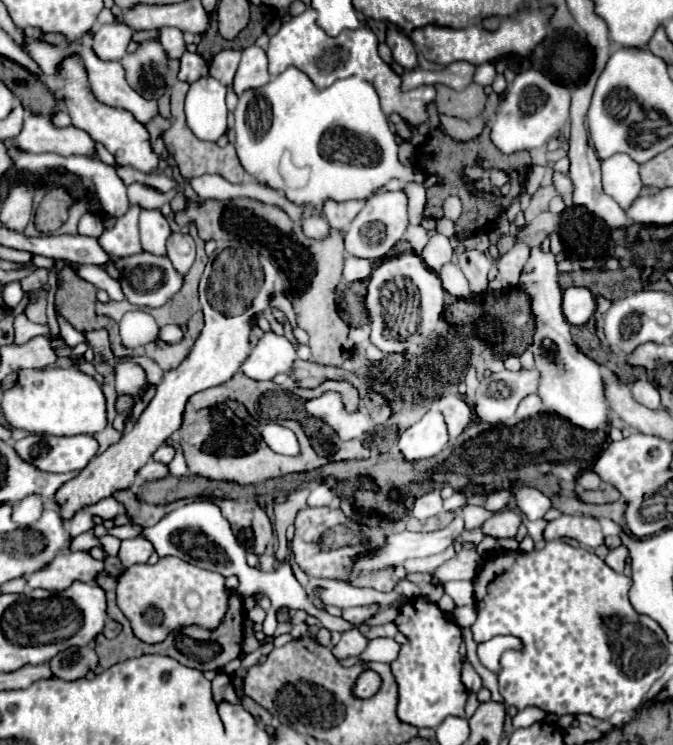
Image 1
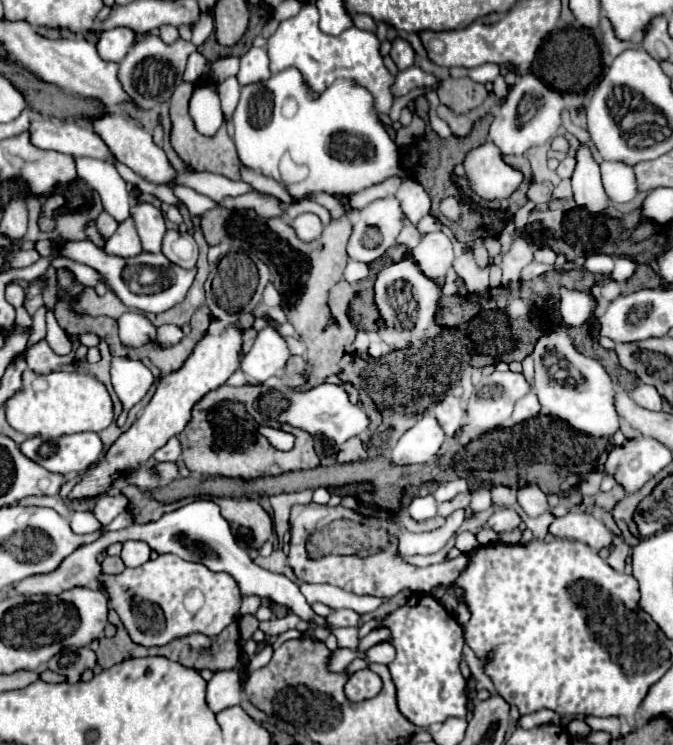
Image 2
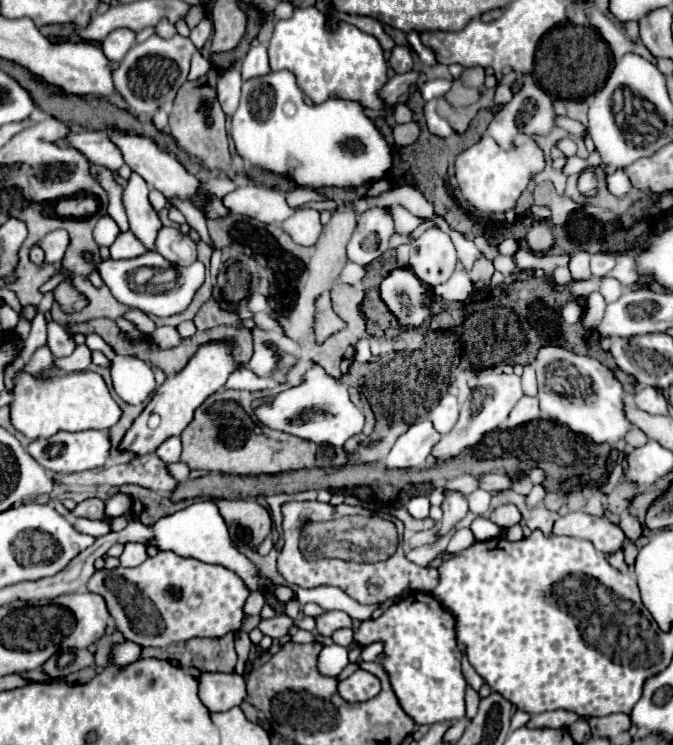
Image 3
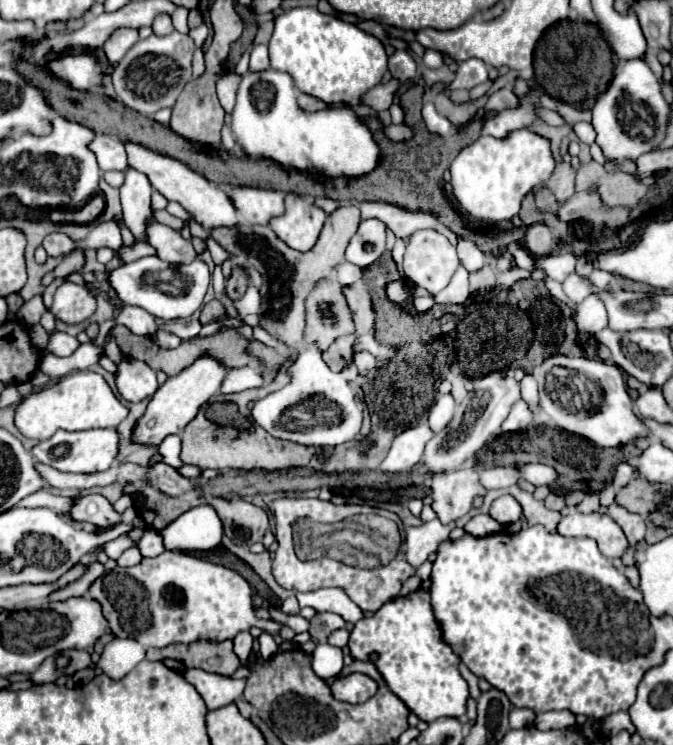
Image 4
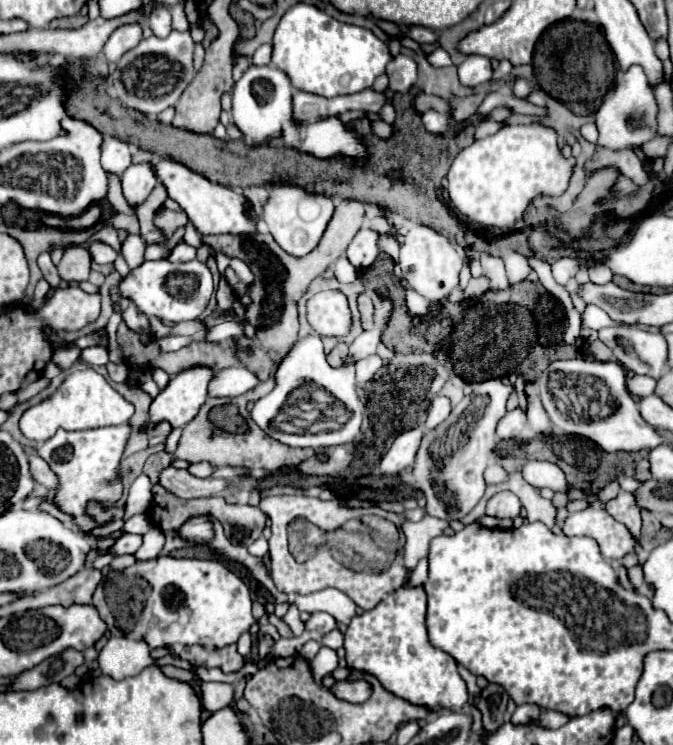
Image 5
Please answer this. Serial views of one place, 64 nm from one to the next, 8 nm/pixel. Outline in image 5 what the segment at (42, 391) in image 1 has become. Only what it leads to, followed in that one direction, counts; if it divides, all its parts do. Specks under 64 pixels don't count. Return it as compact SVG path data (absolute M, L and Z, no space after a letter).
M92 368L72 370L62 386L52 394L52 398L32 406L20 418L20 430L28 440L46 442L56 434L58 428L64 430L88 430L100 426L116 426L124 424L132 418L134 404L130 404L122 394L118 394L106 380Z

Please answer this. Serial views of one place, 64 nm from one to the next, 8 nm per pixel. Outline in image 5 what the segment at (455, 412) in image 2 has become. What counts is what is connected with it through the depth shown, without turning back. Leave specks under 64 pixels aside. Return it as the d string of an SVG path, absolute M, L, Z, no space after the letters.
M434 398L430 402L430 408L428 408L428 418L426 418L426 428L432 430L436 428L440 422L444 422L450 414L450 402L446 398Z

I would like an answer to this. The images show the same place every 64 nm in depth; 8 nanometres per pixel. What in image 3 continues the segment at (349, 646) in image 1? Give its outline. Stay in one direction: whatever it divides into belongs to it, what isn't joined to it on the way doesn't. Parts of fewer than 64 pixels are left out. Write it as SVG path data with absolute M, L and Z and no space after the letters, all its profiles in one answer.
M342 628L342 630L336 630L332 634L332 640L334 640L334 644L348 648L348 646L352 646L352 636L354 636L354 632L350 628Z

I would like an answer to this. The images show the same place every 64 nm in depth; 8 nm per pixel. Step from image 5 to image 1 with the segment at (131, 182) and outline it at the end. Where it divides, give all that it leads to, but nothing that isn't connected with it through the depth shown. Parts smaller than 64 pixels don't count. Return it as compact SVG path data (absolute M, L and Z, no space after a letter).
M140 210L140 240L144 252L162 256L166 254L166 238L170 236L168 218L162 216L160 210Z

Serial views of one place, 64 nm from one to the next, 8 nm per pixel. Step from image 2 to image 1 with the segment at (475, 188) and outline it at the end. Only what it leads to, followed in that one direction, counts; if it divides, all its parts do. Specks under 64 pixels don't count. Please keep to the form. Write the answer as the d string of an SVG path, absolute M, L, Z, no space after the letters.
M488 168L486 174L488 174L488 180L494 188L502 188L510 180L510 176L504 170L498 170L498 168Z

